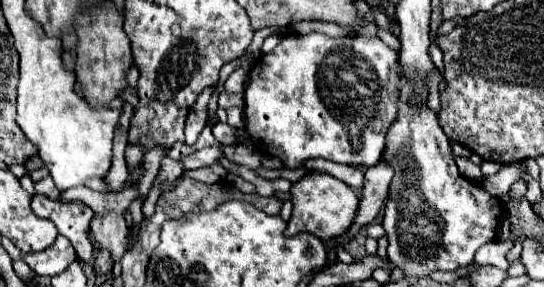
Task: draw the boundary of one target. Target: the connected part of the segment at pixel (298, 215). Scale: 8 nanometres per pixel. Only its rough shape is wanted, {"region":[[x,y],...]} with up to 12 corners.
{"region":[[328,173],[292,185],[284,235],[348,231],[356,193]]}

